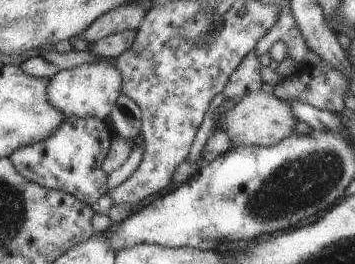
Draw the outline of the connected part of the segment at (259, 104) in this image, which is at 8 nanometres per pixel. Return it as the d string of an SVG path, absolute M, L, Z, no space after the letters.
M261 89L241 97L223 117L223 130L231 142L231 147L253 146L268 147L277 144L293 133L292 129L297 118L291 114L288 102L277 100L271 93Z

